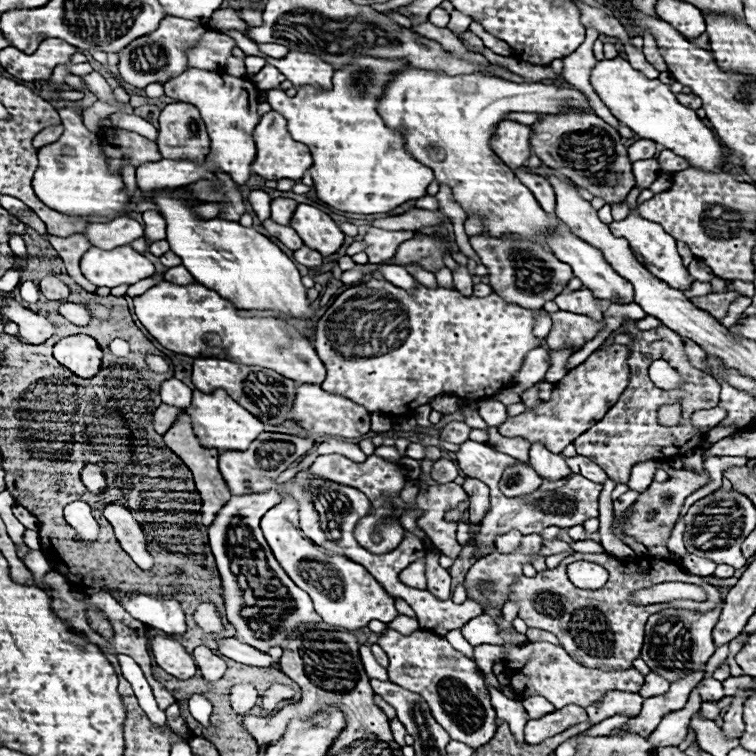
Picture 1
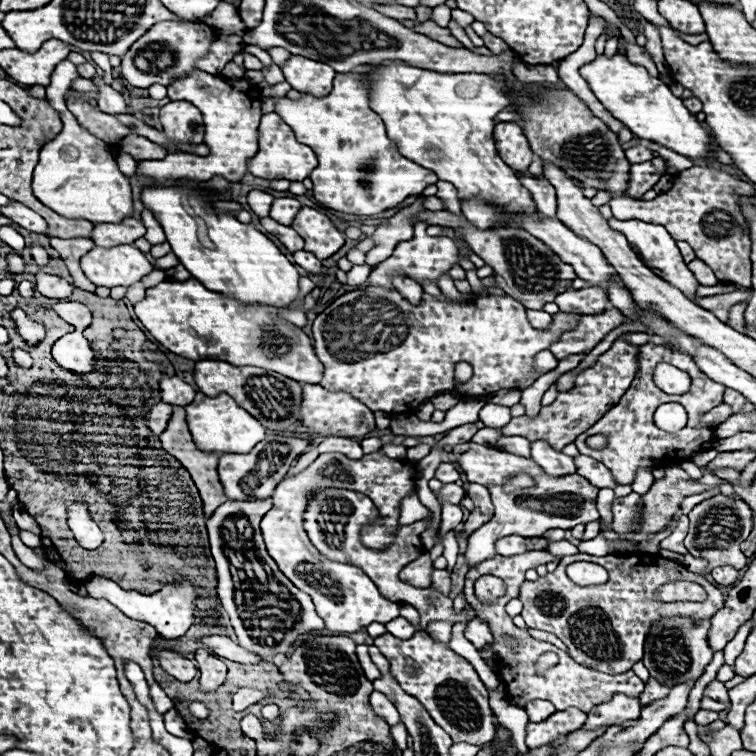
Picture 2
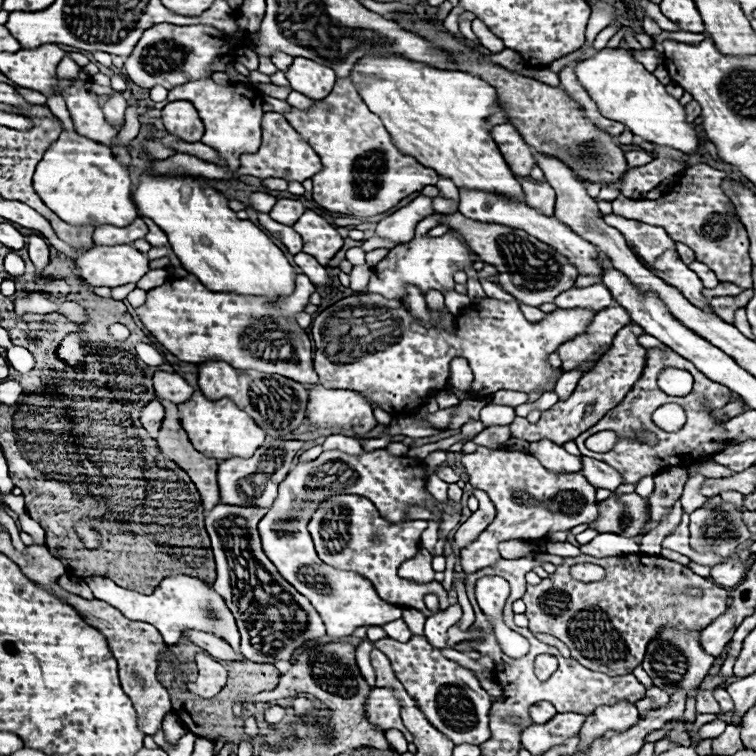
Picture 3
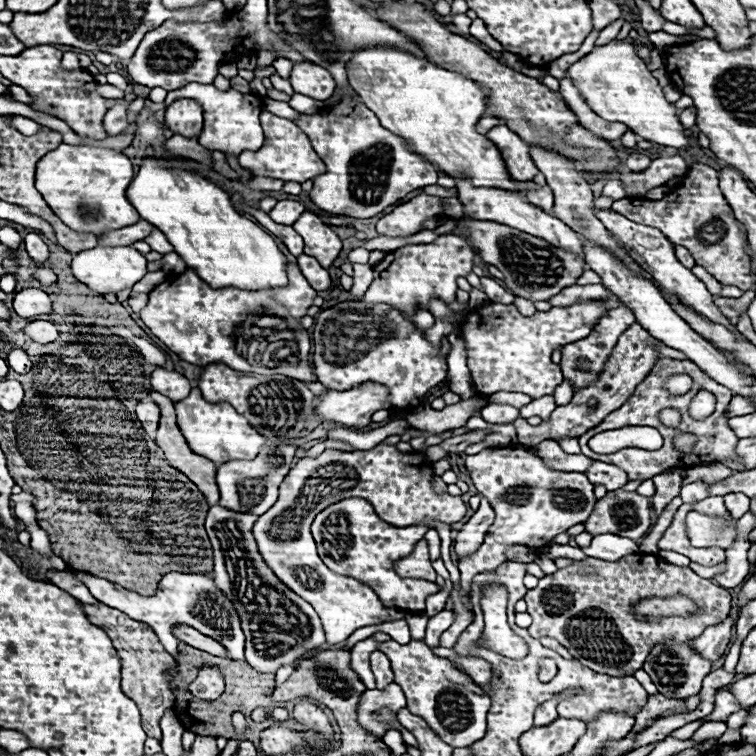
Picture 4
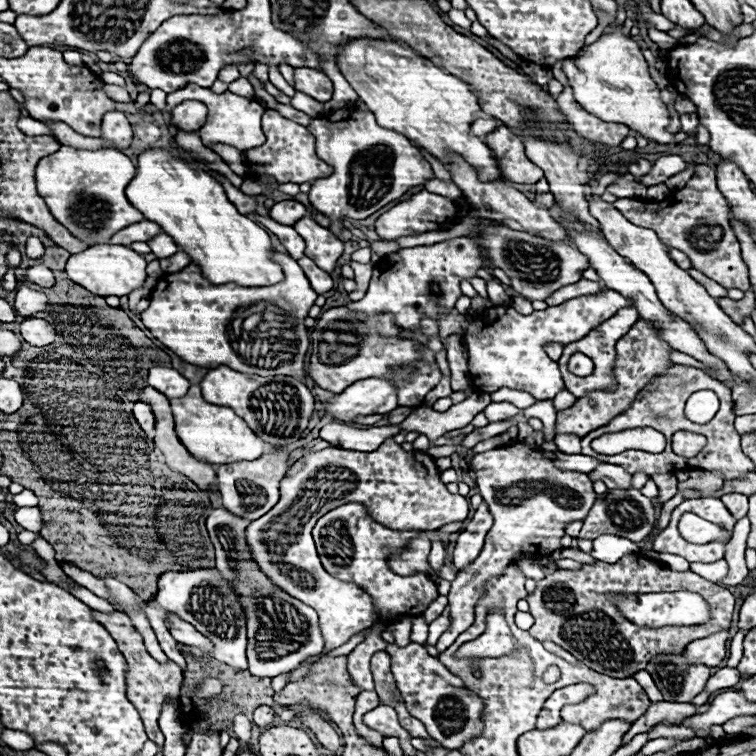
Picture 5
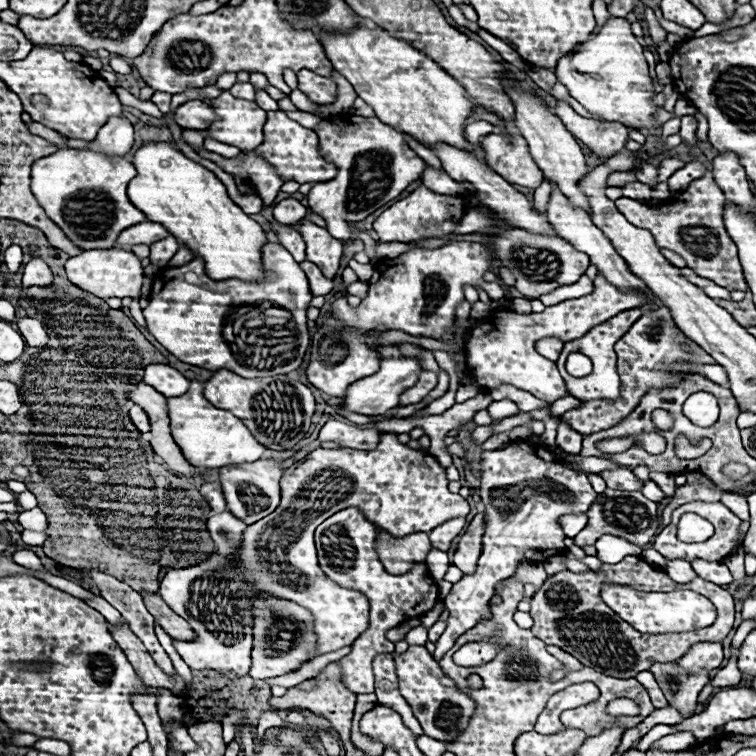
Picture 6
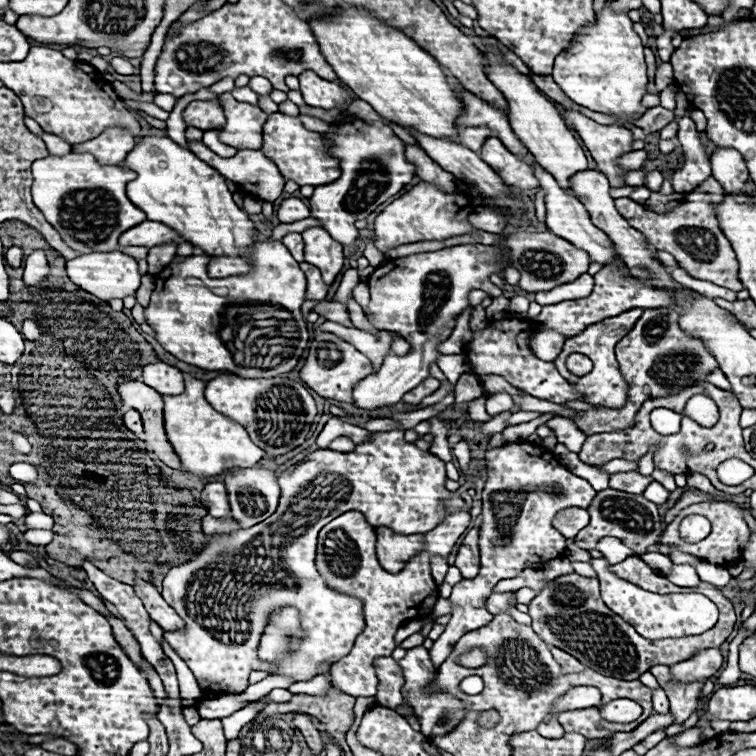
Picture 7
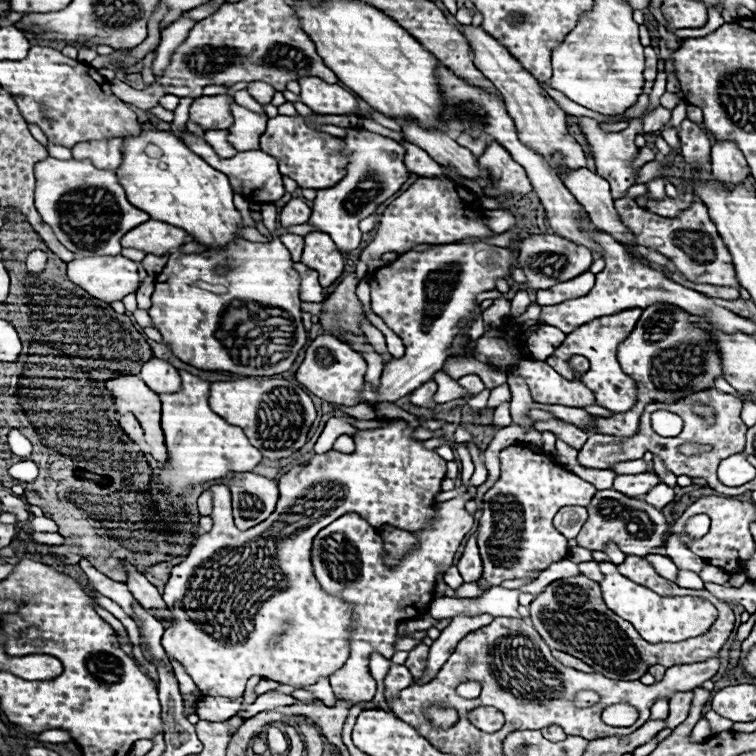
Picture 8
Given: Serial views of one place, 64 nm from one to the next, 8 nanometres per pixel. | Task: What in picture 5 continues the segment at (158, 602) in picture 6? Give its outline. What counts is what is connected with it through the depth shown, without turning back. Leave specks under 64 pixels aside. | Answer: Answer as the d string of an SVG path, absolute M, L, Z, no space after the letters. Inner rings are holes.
M168 614L166 626L168 626L170 634L174 636L174 640L180 642L180 644L198 646L198 648L206 648L206 650L212 648L212 644L202 634L198 634L198 630L194 630L194 626L190 626L188 622L180 620L176 614Z

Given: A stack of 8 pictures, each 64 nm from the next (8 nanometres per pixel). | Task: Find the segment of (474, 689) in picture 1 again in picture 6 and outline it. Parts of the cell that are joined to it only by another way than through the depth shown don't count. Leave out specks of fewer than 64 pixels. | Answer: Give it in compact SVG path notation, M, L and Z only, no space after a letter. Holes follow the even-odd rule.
M410 646L404 654L394 654L396 660L396 674L400 678L400 694L412 706L414 716L422 724L426 736L434 740L450 740L456 738L466 726L474 712L474 700L468 694L462 694L450 686L446 676L442 674L438 662L434 662L432 654L424 646Z

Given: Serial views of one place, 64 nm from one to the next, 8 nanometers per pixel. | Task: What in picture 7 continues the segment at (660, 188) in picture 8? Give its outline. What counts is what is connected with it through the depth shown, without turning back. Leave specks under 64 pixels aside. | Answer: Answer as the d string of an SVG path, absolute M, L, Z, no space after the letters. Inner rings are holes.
M652 170L652 172L648 172L644 186L646 186L646 188L650 188L652 192L660 192L660 188L662 188L662 182L664 182L662 174L660 174L658 170Z

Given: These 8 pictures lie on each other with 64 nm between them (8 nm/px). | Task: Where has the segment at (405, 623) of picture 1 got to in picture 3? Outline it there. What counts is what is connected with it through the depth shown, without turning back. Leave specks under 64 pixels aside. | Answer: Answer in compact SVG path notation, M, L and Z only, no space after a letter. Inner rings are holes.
M400 618L400 620L394 620L394 622L388 622L388 624L382 624L382 630L384 630L390 638L396 638L396 640L400 640L400 642L408 642L410 636L412 636L402 618Z

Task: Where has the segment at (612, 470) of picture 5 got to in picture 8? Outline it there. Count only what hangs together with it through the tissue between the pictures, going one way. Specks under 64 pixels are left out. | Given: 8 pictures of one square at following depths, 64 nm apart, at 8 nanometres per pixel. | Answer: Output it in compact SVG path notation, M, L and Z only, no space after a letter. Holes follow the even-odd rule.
M644 472L644 474L622 474L616 476L614 480L614 490L626 494L626 496L638 496L638 494L646 494L652 490L652 486L658 484L658 476L654 472Z

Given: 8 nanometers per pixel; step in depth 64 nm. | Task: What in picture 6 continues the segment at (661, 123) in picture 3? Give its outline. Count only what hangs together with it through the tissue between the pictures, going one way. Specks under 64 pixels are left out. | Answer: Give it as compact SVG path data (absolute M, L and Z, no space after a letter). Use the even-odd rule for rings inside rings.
M608 18L594 38L584 40L570 54L558 60L554 74L558 82L568 88L570 96L576 98L588 112L610 122L622 122L630 128L646 128L650 134L660 136L660 128L654 122L654 112L658 106L650 102L654 90L648 64L626 18Z

